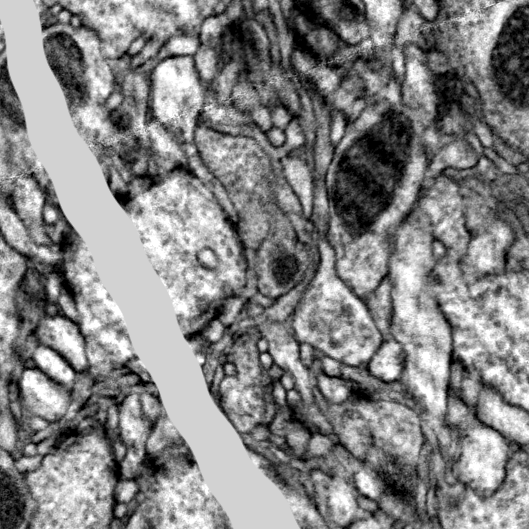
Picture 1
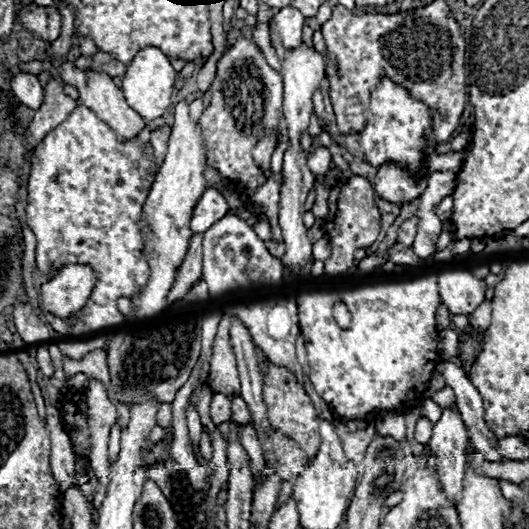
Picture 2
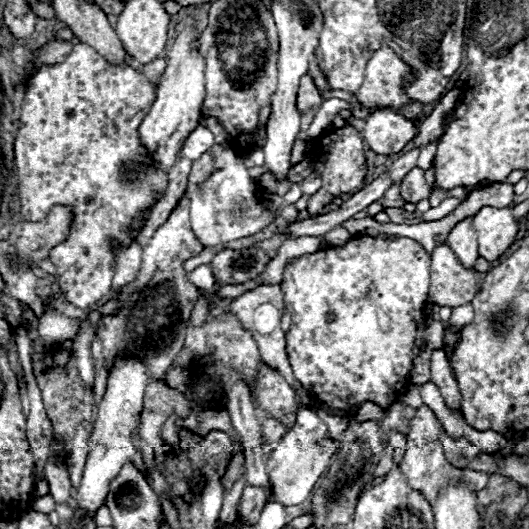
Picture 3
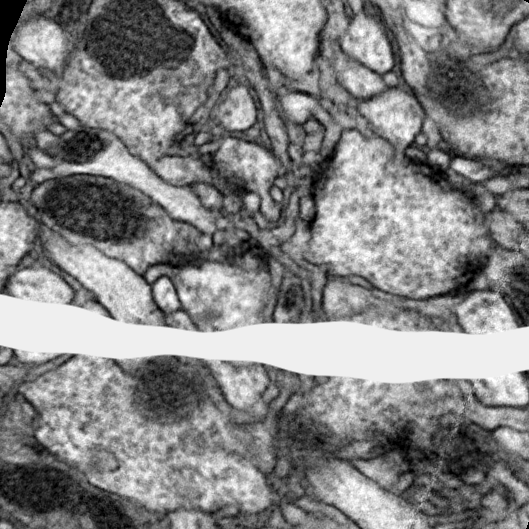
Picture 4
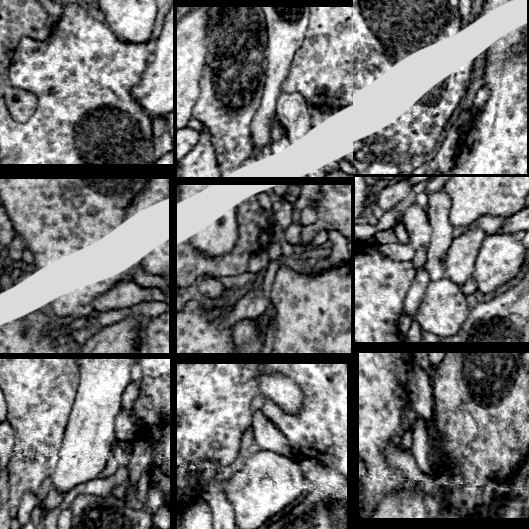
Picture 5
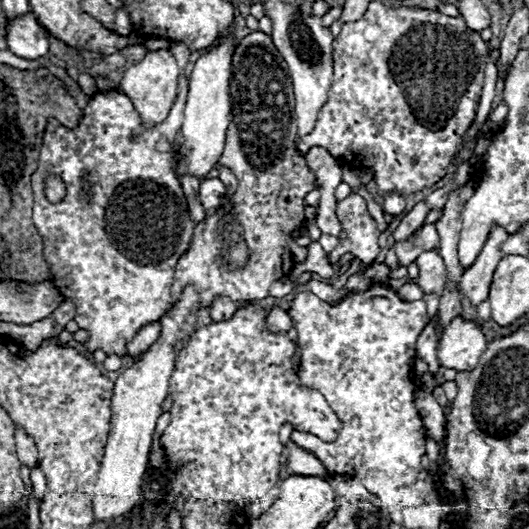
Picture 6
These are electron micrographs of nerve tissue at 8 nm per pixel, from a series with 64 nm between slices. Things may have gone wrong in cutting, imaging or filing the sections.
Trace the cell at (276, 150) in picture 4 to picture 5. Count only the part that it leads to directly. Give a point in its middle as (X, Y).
(397, 193)

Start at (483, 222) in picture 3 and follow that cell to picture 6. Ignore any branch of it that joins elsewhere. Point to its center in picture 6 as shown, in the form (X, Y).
(516, 291)

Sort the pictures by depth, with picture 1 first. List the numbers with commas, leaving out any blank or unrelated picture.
1, 2, 3, 4, 5, 6

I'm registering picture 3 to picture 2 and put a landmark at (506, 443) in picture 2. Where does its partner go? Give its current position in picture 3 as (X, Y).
(485, 437)

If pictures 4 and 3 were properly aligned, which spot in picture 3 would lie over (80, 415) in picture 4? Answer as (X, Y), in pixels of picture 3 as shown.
(79, 104)

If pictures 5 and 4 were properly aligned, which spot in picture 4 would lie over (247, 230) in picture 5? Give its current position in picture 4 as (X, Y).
(244, 265)

